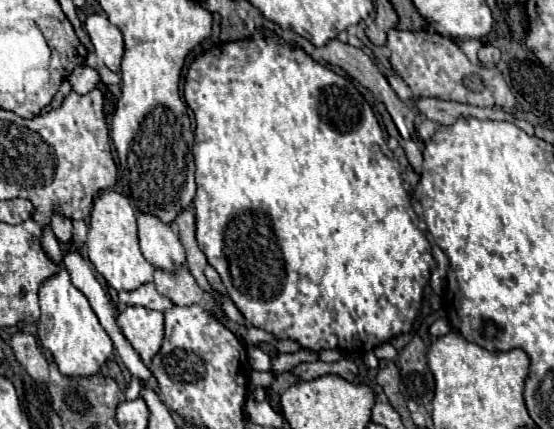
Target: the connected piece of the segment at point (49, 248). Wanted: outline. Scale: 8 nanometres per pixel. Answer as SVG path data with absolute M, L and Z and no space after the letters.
M50 226L44 228L44 234L42 234L42 248L44 252L50 252L50 258L54 262L60 262L62 260L62 244L56 240L54 232Z

